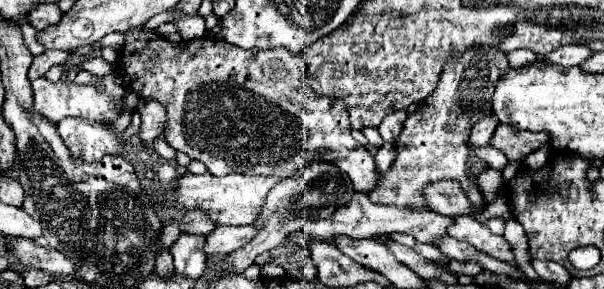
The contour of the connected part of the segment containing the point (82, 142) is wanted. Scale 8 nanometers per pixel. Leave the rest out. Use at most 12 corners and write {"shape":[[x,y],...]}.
{"shape":[[65,118],[71,156],[97,162],[121,154],[121,136],[95,120]]}

